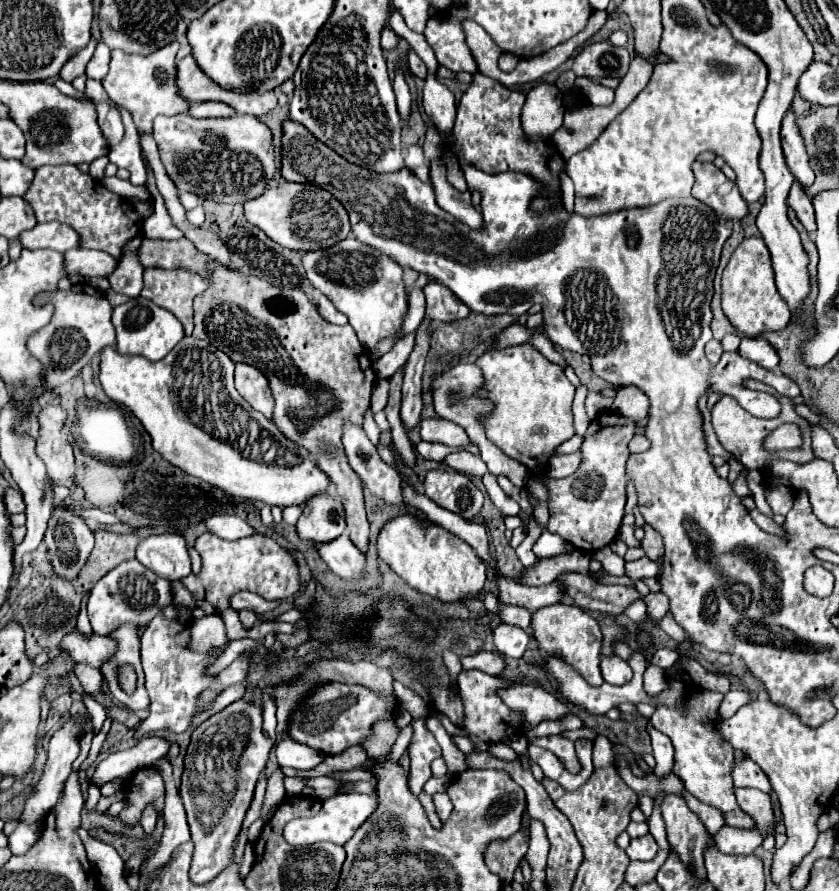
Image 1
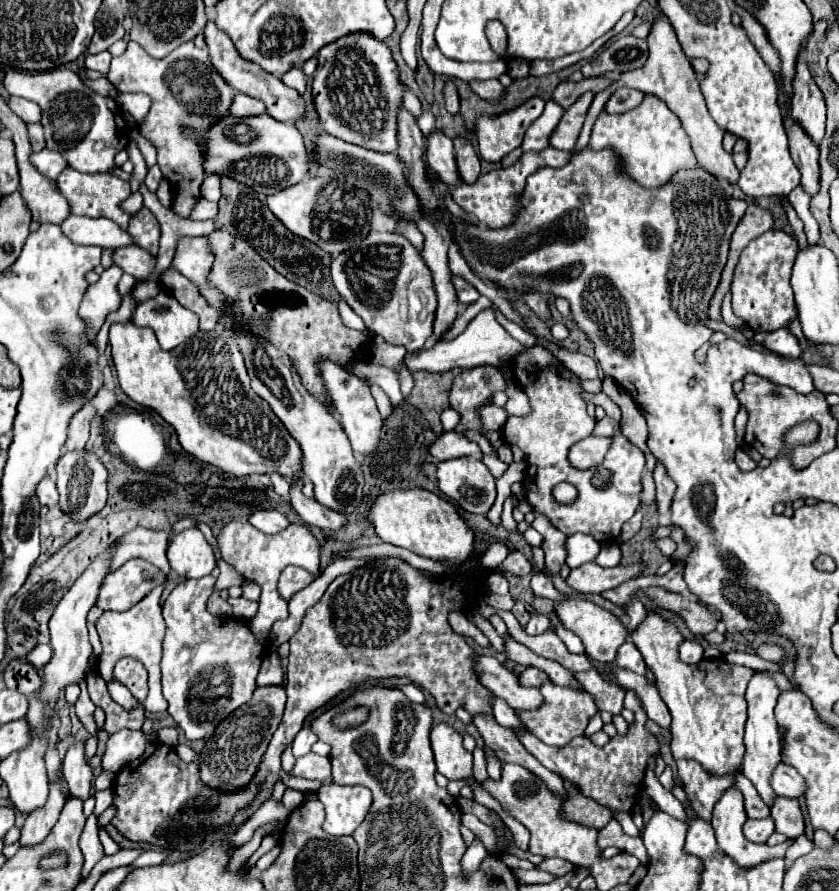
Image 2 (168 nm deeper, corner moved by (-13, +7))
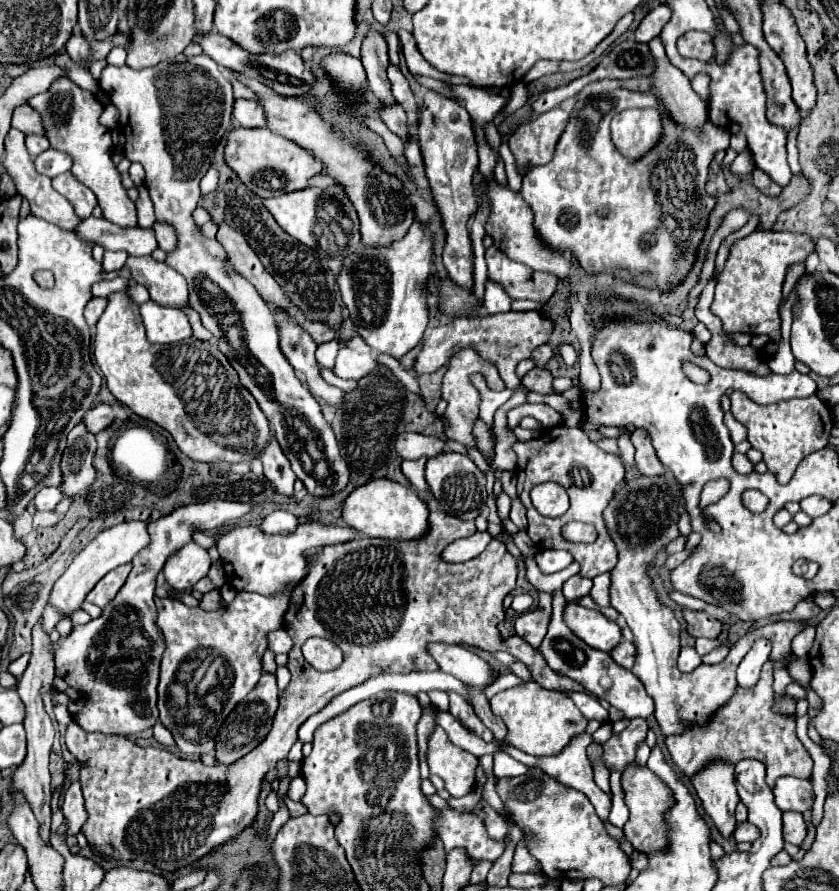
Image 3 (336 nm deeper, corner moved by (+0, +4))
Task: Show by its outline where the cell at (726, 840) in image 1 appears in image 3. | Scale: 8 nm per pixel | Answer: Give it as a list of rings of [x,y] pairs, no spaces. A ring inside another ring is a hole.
[[[742,822],[736,826],[736,832],[734,832],[736,842],[754,842],[756,836],[760,836],[760,830],[750,822]]]

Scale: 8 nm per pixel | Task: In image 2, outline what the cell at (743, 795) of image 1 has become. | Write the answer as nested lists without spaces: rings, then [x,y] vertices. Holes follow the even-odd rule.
[[[775,797],[771,809],[771,819],[775,821],[775,831],[783,833],[787,837],[799,837],[805,829],[801,807],[797,799],[787,797]]]

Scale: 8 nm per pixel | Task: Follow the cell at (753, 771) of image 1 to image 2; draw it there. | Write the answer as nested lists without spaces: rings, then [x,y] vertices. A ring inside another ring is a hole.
[[[779,763],[777,769],[773,769],[771,787],[773,787],[773,791],[777,795],[789,797],[789,799],[803,797],[803,791],[805,791],[803,777],[791,765],[787,765],[787,763]]]

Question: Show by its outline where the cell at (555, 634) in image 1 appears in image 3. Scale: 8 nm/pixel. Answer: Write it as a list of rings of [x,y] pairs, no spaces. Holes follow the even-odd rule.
[[[568,604],[564,610],[564,620],[568,628],[592,648],[610,652],[622,640],[620,626],[598,610],[590,610],[580,604]]]

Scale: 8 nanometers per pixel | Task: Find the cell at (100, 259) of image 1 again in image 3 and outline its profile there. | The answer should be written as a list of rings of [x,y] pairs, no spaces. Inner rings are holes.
[[[130,256],[126,262],[134,282],[148,288],[150,298],[166,308],[192,308],[188,300],[188,286],[184,276],[164,262],[156,262],[152,256]]]

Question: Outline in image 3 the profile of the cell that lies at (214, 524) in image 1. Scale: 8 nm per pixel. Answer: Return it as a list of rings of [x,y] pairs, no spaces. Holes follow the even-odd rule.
[[[276,510],[264,518],[264,524],[260,526],[260,530],[266,534],[292,534],[298,528],[298,524],[300,520],[292,512]]]

